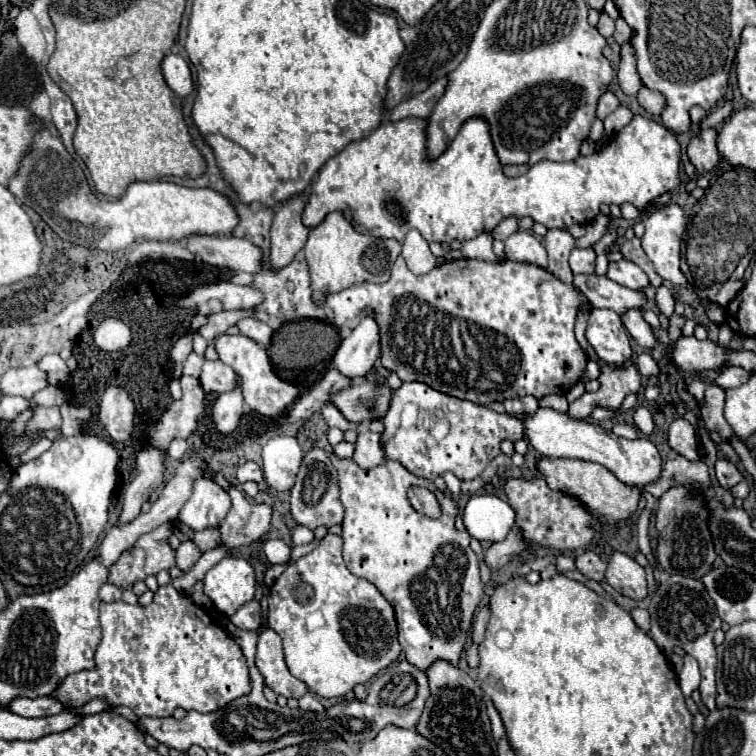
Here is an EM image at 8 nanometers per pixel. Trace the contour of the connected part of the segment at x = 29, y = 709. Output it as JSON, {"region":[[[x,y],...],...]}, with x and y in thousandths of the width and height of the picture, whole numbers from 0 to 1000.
{"region":[[[24,922],[11,933],[11,938],[29,948],[61,948],[61,946],[82,943],[85,933],[71,922],[50,922],[50,925]]]}

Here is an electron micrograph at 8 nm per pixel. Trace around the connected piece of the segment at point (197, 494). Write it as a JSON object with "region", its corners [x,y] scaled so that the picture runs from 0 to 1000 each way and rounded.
{"region":[[[262,634],[257,639],[254,657],[238,673],[233,692],[243,692],[257,702],[291,694],[304,673],[302,652],[280,634]]]}

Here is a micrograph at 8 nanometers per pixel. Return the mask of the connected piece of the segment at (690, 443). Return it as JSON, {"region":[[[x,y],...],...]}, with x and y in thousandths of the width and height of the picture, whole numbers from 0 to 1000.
{"region":[[[892,554],[884,567],[884,586],[902,604],[921,610],[923,607],[923,581],[918,565],[907,554]]]}

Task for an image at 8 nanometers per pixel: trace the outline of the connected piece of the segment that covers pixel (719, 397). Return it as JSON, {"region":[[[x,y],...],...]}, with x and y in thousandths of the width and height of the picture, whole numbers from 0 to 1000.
{"region":[[[939,509],[931,520],[931,533],[929,533],[929,552],[934,557],[934,565],[939,570],[952,573],[958,581],[968,581],[974,578],[974,573],[958,554],[955,541],[958,541],[958,515],[950,509]]]}

